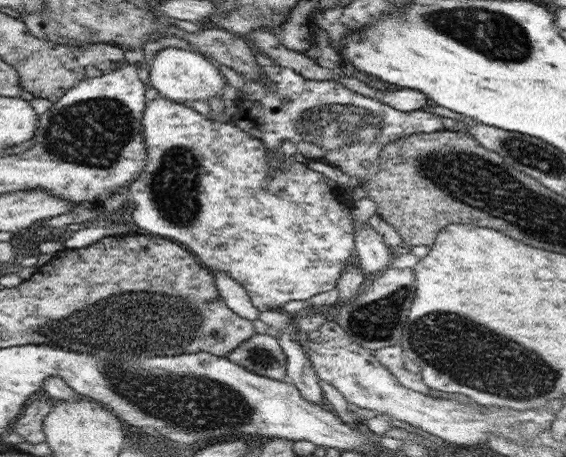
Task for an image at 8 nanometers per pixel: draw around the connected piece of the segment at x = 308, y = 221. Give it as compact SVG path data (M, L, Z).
M162 95L148 100L141 125L143 125L143 139L145 139L145 149L147 149L147 154L145 154L145 163L147 164L145 164L143 171L139 173L139 176L133 178L133 182L128 187L129 193L131 193L131 200L135 203L132 216L135 230L143 229L149 234L171 238L184 247L190 247L191 251L201 259L202 265L212 273L223 271L231 279L237 280L237 283L248 292L250 301L260 313L283 309L285 303L289 301L309 301L311 297L324 291L331 291L331 289L336 287L339 276L349 267L349 255L356 249L353 219L351 219L353 202L349 201L349 196L345 189L333 183L323 173L307 167L307 162L297 162L284 172L279 169L279 173L285 173L289 177L279 195L269 190L263 190L261 183L267 181L269 160L272 155L264 147L260 139L254 138L235 124L229 124L222 119L215 122L215 120L212 120L212 115L204 116L182 103L170 101Z

